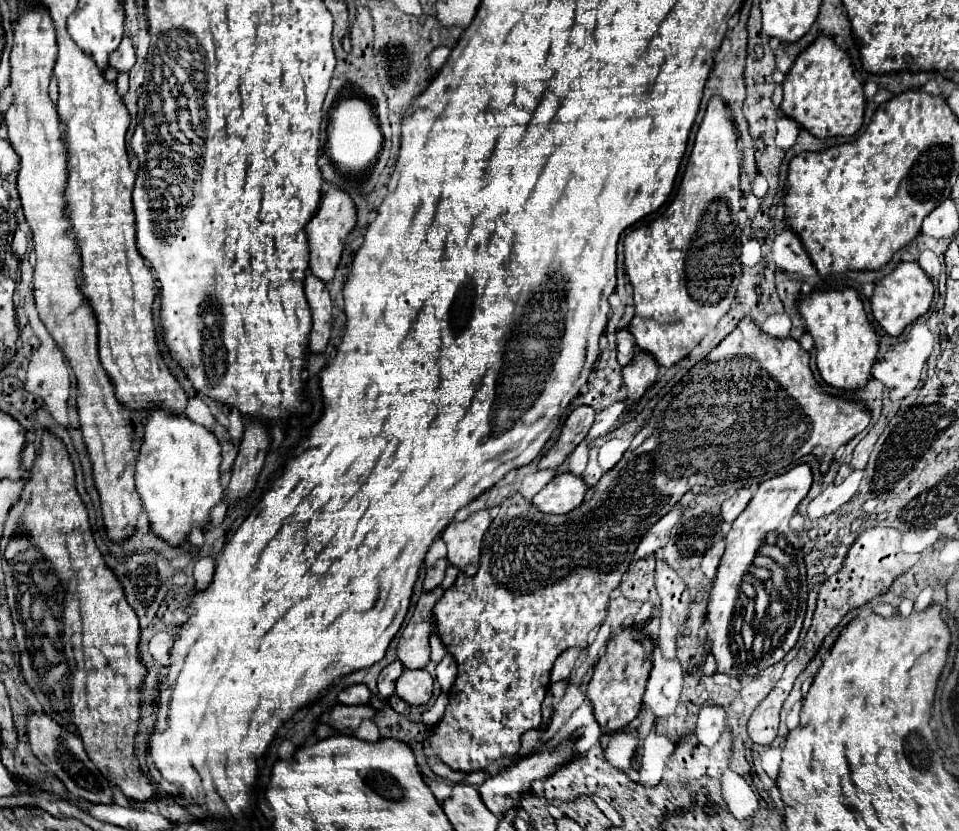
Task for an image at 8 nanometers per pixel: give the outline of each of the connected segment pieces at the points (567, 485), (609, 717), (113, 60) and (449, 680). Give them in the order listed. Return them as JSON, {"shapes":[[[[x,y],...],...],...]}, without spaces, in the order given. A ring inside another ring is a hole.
{"shapes":[[[[562,473],[562,475],[556,475],[540,493],[536,493],[532,503],[542,513],[564,515],[584,501],[586,491],[588,487],[582,481],[582,477],[574,473]]],[[[634,625],[624,627],[618,635],[614,635],[608,641],[606,653],[598,659],[594,667],[594,675],[588,683],[586,697],[592,701],[594,717],[600,723],[602,731],[616,731],[626,727],[630,721],[634,721],[642,709],[642,697],[646,689],[648,675],[652,671],[652,655],[654,655],[654,643],[648,635],[640,635],[634,631]]],[[[126,35],[120,43],[120,51],[114,51],[114,57],[110,57],[110,67],[116,69],[118,73],[128,73],[136,63],[136,55],[134,55],[134,47],[132,47],[132,39],[130,35]]],[[[450,653],[444,655],[444,659],[436,665],[436,681],[440,683],[442,691],[448,691],[456,679],[456,663],[454,663],[454,657]]]]}

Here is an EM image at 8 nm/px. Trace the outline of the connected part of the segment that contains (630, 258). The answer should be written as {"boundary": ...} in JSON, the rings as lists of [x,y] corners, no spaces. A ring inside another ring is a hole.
{"boundary":[[[712,97],[696,133],[694,149],[686,163],[686,171],[674,201],[648,227],[636,227],[624,237],[624,267],[634,289],[636,307],[628,329],[634,335],[638,349],[654,355],[664,367],[672,367],[682,357],[686,357],[704,339],[704,335],[716,327],[720,317],[728,313],[742,275],[742,229],[738,219],[738,213],[742,211],[740,153],[736,125],[726,113],[726,103],[718,97]]]}

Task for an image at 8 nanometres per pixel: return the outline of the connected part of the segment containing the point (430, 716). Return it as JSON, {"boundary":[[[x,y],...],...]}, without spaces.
{"boundary":[[[440,693],[438,699],[436,699],[436,703],[434,703],[428,711],[422,713],[424,725],[426,725],[426,727],[434,727],[434,725],[442,719],[442,715],[444,715],[444,711],[446,711],[446,705],[448,705],[448,695],[446,695],[446,693]]]}

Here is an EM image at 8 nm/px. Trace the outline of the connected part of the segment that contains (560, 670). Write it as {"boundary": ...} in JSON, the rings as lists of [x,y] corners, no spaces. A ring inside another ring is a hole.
{"boundary":[[[572,647],[572,649],[566,649],[566,651],[556,659],[556,663],[554,663],[554,667],[552,667],[552,675],[550,675],[550,681],[552,681],[552,683],[570,677],[578,653],[580,653],[580,649]]]}

